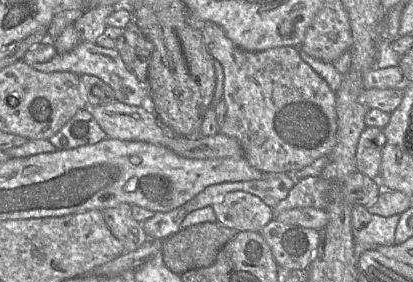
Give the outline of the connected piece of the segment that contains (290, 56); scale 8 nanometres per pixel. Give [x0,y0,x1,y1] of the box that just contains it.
[201,22,337,173]

